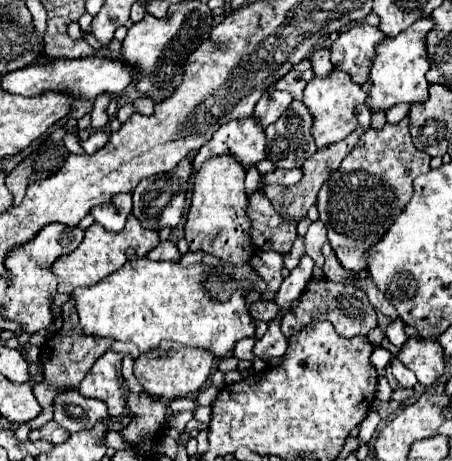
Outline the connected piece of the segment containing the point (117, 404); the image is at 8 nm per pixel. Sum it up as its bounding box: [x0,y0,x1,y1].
[80,350,126,418]

